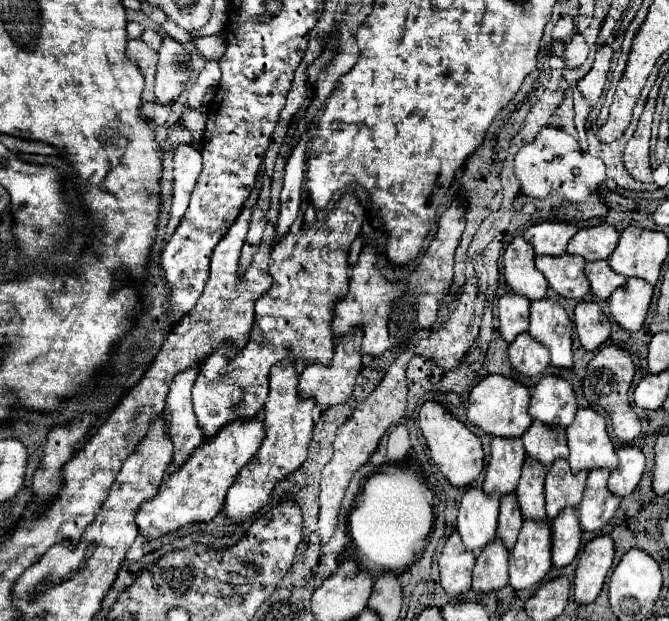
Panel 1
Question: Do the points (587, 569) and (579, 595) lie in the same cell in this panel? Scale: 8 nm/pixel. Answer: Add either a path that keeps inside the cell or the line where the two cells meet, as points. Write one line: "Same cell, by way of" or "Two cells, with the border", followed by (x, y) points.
Same cell, by way of (581, 582)

